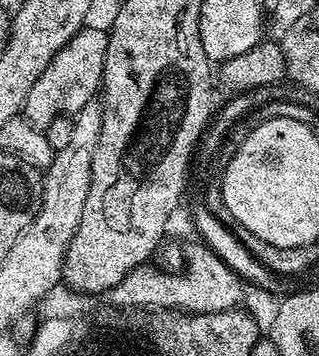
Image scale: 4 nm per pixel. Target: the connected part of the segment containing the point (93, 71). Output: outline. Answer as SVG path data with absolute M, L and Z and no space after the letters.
M85 26L57 54L49 66L45 66L45 74L33 82L33 90L29 90L29 98L25 102L22 115L34 128L46 129L49 122L58 116L74 114L81 110L90 100L100 95L105 70L105 54L107 53L107 32L104 29Z

